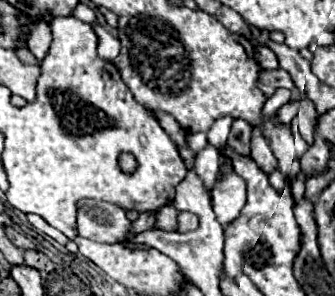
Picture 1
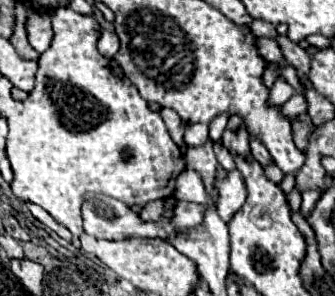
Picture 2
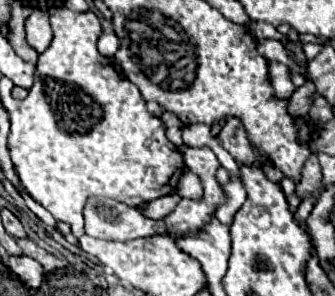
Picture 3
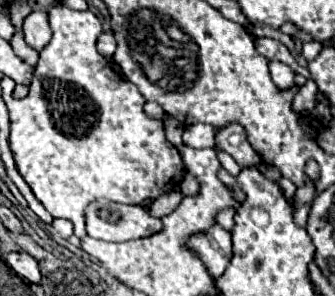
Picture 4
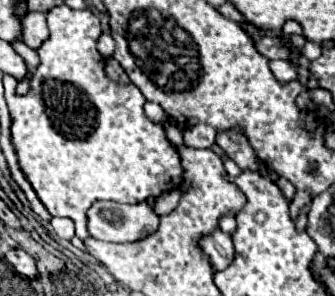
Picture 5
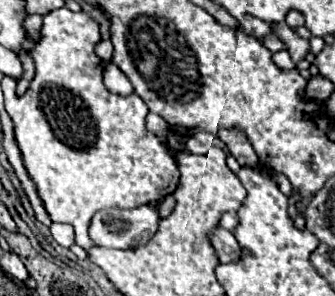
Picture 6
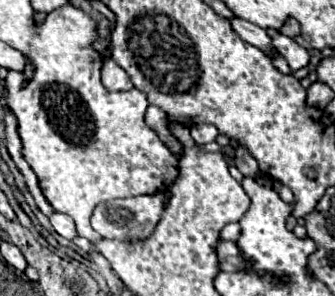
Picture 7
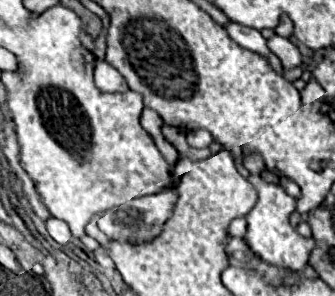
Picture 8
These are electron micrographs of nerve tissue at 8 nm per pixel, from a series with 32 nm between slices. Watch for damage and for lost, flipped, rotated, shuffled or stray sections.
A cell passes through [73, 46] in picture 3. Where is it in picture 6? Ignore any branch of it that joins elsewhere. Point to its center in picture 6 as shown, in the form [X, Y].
[87, 151]

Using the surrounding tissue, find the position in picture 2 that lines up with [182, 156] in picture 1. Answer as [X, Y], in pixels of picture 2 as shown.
[181, 147]

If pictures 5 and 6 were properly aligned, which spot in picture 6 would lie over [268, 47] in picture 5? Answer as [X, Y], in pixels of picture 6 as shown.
[269, 41]

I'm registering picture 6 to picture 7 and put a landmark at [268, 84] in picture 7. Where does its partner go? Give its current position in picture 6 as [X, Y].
[269, 77]

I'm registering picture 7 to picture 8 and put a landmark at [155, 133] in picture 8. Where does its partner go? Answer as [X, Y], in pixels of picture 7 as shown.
[160, 129]

